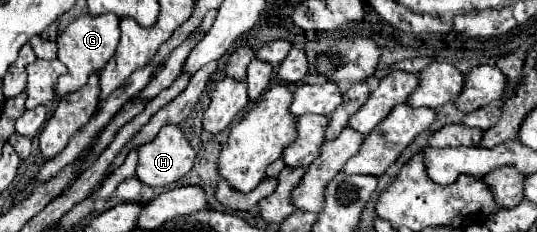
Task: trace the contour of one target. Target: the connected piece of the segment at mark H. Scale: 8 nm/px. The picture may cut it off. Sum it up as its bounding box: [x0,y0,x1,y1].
[137,125,195,187]

